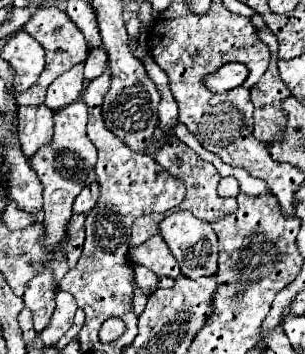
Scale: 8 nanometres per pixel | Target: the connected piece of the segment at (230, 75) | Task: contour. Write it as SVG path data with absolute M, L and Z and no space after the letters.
M223 64L221 70L203 76L203 86L207 86L211 92L227 92L241 86L247 74L249 70L243 64Z

